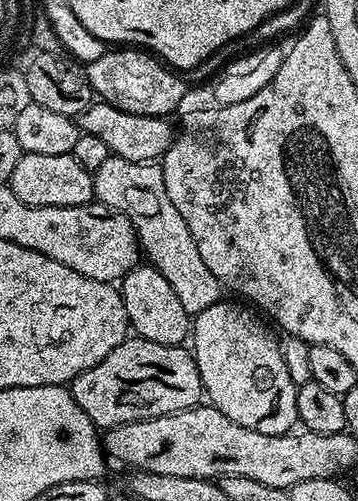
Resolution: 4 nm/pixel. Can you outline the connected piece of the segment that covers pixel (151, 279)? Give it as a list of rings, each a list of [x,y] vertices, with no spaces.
[[[141,264],[132,269],[121,279],[118,289],[126,306],[129,327],[139,337],[150,340],[151,343],[165,344],[166,347],[181,346],[189,339],[192,330],[191,315],[179,303],[174,288],[151,264]]]

